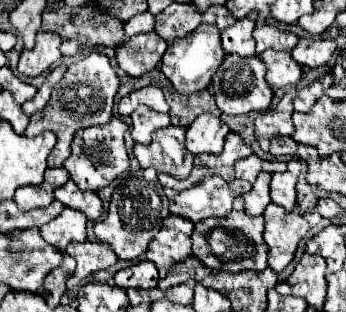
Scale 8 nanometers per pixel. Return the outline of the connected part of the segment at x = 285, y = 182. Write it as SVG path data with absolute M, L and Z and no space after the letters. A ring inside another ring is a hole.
M292 159L288 163L288 169L284 173L272 173L272 183L270 183L270 195L272 201L286 211L292 211L296 205L296 179L300 173L300 163Z

